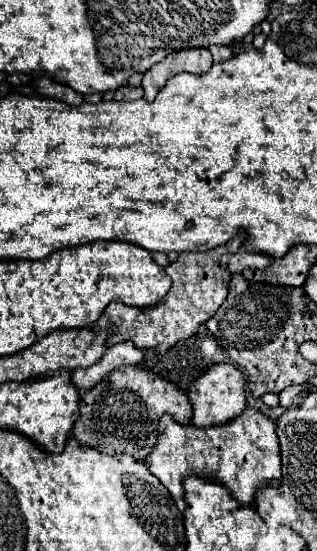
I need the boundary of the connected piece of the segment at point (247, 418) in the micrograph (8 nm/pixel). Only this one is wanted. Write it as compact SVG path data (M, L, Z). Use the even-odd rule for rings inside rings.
M249 405L229 423L211 427L197 427L193 423L181 425L171 415L163 415L159 421L155 449L147 457L147 467L169 489L175 505L181 511L185 509L181 487L181 479L185 475L199 475L219 481L239 503L249 505L253 503L253 495L259 487L281 481L281 453L275 421Z

